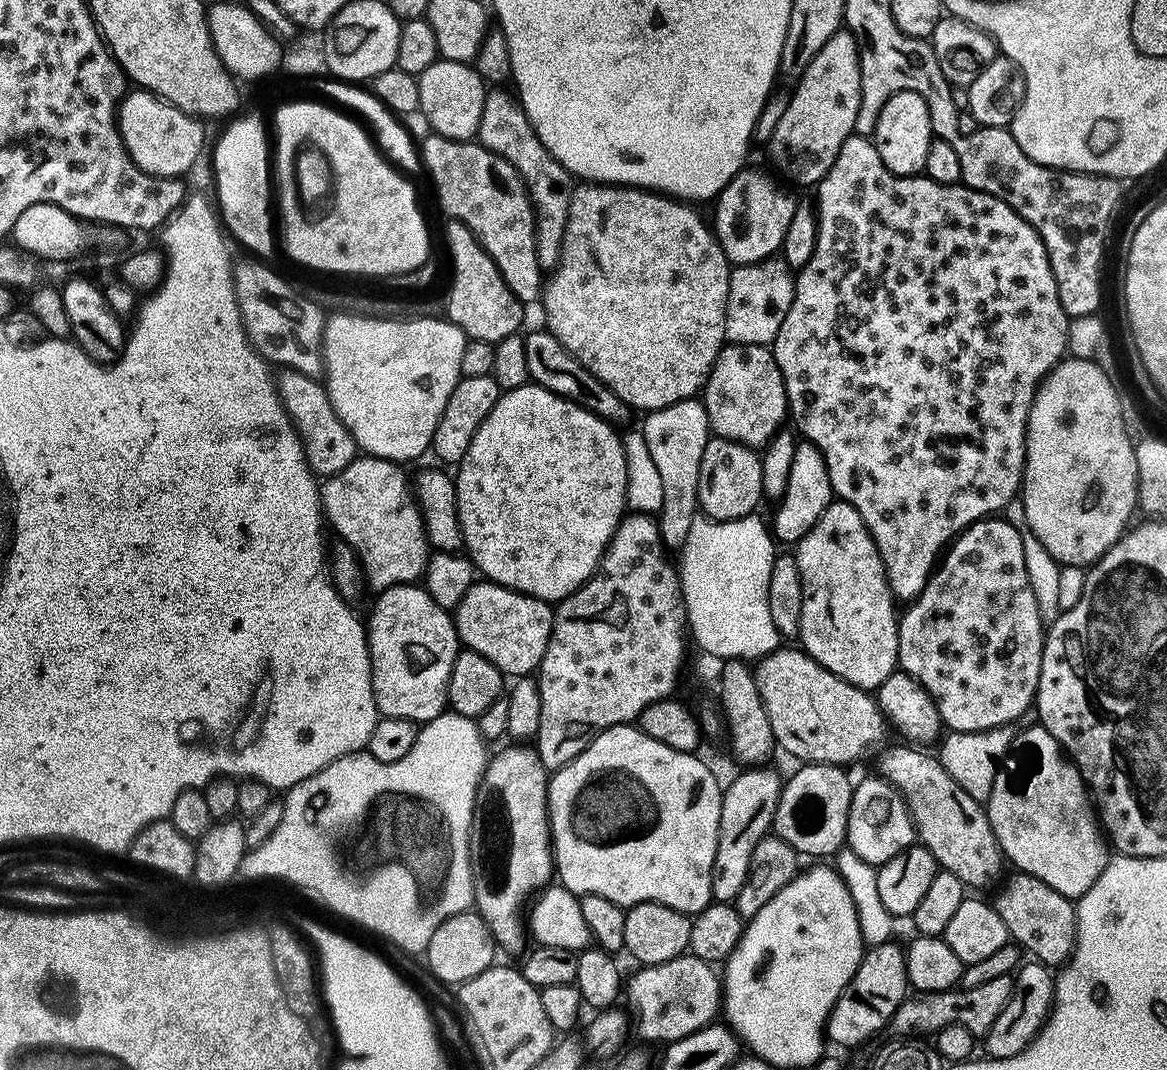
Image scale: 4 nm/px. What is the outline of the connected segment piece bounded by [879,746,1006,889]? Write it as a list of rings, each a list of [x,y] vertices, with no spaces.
[[[903,746],[880,760],[879,775],[898,789],[912,811],[919,843],[934,854],[943,871],[954,874],[969,889],[988,888],[1006,869],[1006,857],[992,829],[985,805],[970,798],[940,761],[939,755],[916,746]]]

